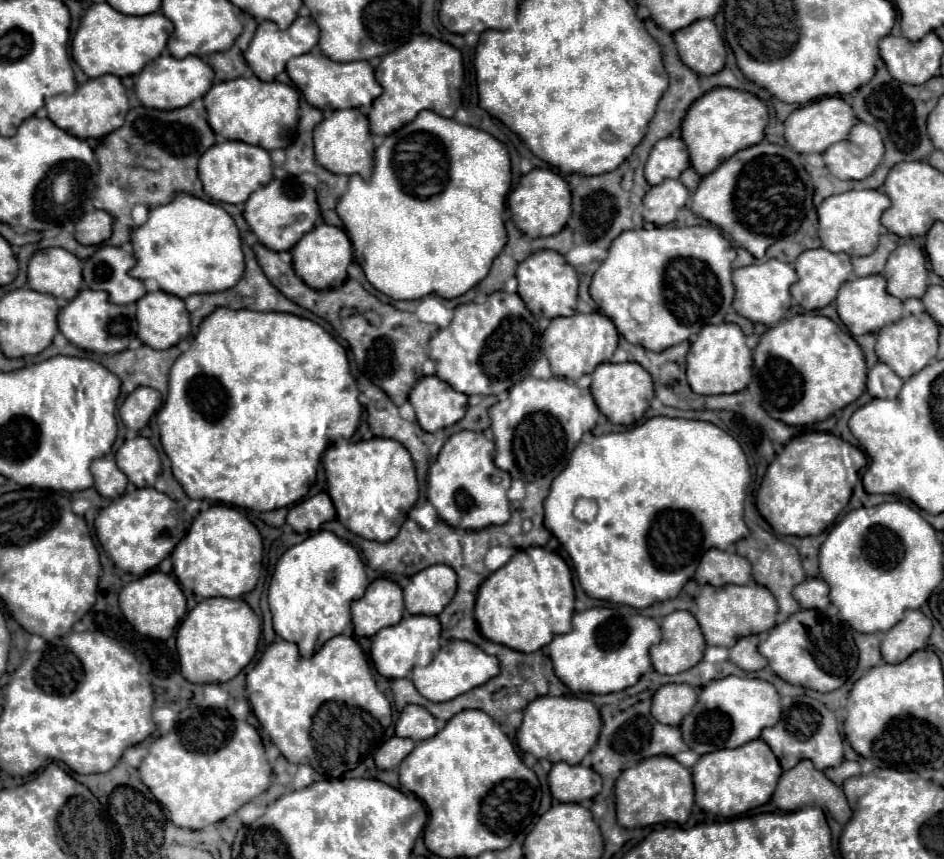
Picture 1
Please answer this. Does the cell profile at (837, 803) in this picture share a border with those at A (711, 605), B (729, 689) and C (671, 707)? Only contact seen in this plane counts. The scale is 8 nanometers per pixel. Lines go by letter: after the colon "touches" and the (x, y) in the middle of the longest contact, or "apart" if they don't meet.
A: apart
B: apart
C: apart

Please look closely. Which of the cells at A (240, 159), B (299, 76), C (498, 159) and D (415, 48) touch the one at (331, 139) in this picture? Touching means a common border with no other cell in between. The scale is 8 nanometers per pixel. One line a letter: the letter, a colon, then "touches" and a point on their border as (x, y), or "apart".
A: apart
B: touches (346, 108)
C: touches (371, 172)
D: touches (369, 126)

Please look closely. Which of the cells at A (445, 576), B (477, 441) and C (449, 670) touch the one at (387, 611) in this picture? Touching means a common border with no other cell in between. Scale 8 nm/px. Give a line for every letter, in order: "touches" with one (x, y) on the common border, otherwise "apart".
A: touches (403, 599)
B: apart
C: apart

